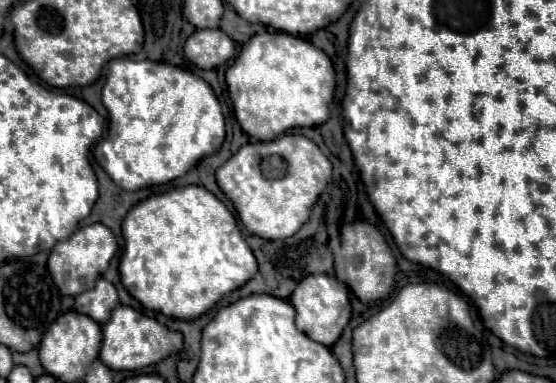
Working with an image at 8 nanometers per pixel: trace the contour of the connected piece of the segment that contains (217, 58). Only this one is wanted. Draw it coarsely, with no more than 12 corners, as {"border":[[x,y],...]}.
{"border":[[219,28],[187,38],[185,58],[213,70],[235,56],[235,42]]}

